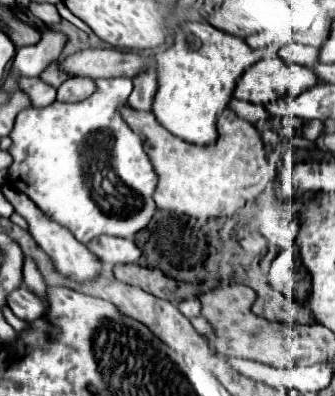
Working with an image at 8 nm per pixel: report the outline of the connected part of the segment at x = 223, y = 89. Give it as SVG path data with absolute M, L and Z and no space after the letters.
M187 22L177 34L175 44L157 54L159 90L153 102L153 114L169 132L185 142L199 146L215 144L219 140L217 118L229 106L243 72L263 58L263 50L253 50L260 48L263 48L261 44L251 46L247 38L231 36L211 24Z

